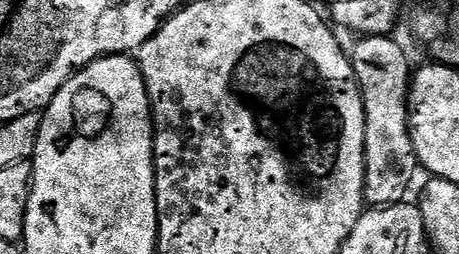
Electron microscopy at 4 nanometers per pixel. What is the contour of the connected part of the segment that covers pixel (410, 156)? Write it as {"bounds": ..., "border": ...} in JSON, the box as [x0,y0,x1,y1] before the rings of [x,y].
{"bounds":[351,36,419,207],"border":[[[392,36],[361,37],[358,45],[351,49],[353,75],[357,86],[361,88],[365,112],[365,205],[369,207],[404,202],[408,198],[405,196],[409,193],[413,176],[419,173],[419,162],[409,134],[409,57],[405,54],[404,47],[393,40]]]}

